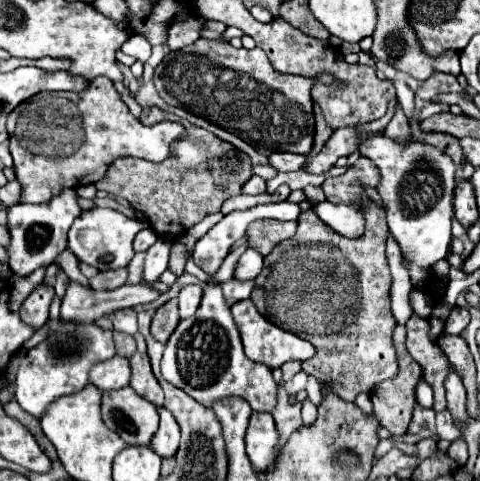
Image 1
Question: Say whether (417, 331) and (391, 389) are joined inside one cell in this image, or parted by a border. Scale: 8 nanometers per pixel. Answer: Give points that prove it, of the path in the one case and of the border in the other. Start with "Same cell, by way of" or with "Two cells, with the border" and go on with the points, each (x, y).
Two cells, with the border (405, 325), (407, 330), (407, 349), (422, 369), (421, 379)

